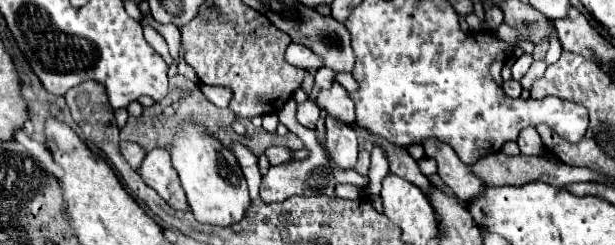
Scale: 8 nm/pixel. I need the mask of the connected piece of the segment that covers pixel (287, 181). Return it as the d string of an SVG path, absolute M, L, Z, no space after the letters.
M292 99L286 102L282 110L279 109L277 116L280 123L302 140L304 146L309 149L309 157L303 161L289 161L289 163L281 163L281 165L271 165L267 175L263 177L263 183L261 183L263 203L281 203L293 195L333 195L335 193L337 181L333 177L333 171L329 167L329 161L327 161L321 145L319 145L317 133L315 130L307 129L298 123L295 116L297 103Z

